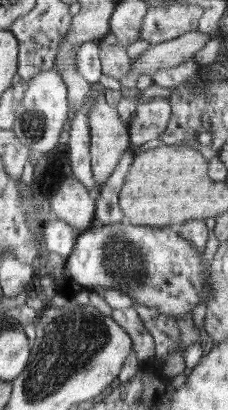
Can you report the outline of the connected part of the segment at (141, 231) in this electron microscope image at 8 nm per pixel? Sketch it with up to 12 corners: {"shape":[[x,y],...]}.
{"shape":[[94,225],[65,266],[180,320],[212,264],[174,226]]}

